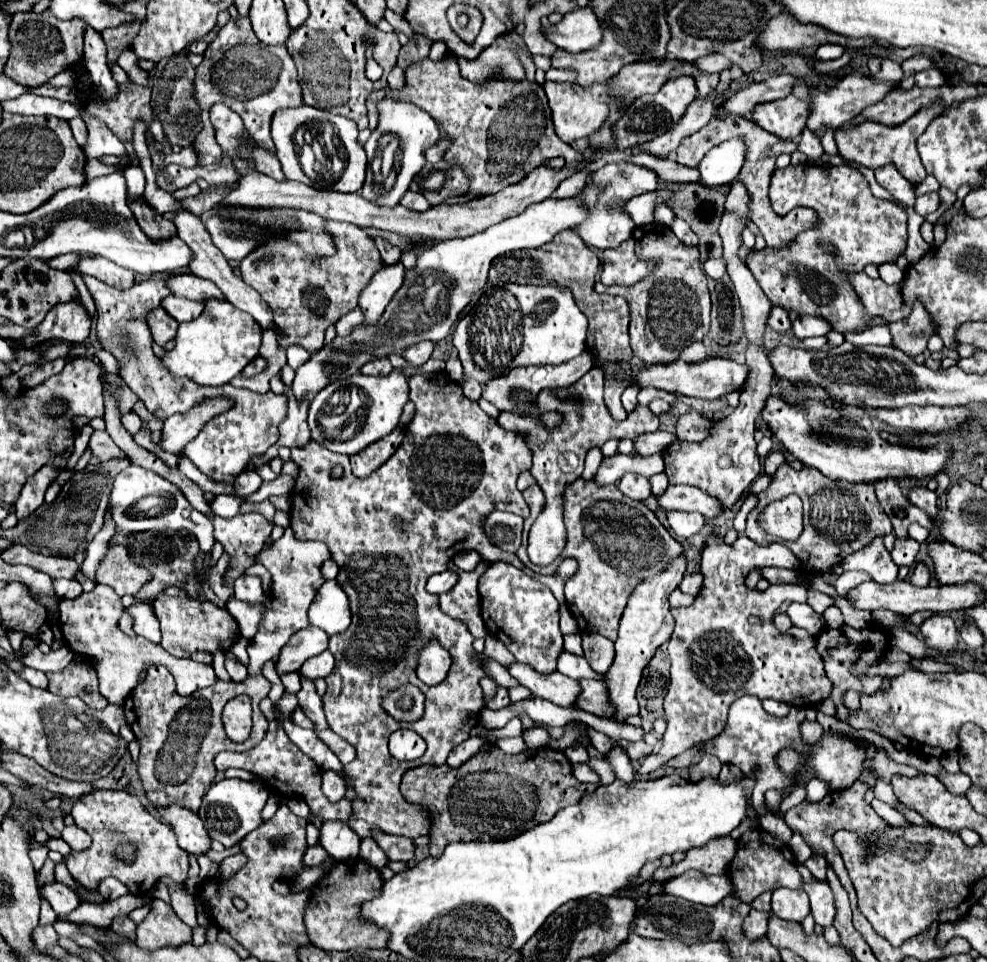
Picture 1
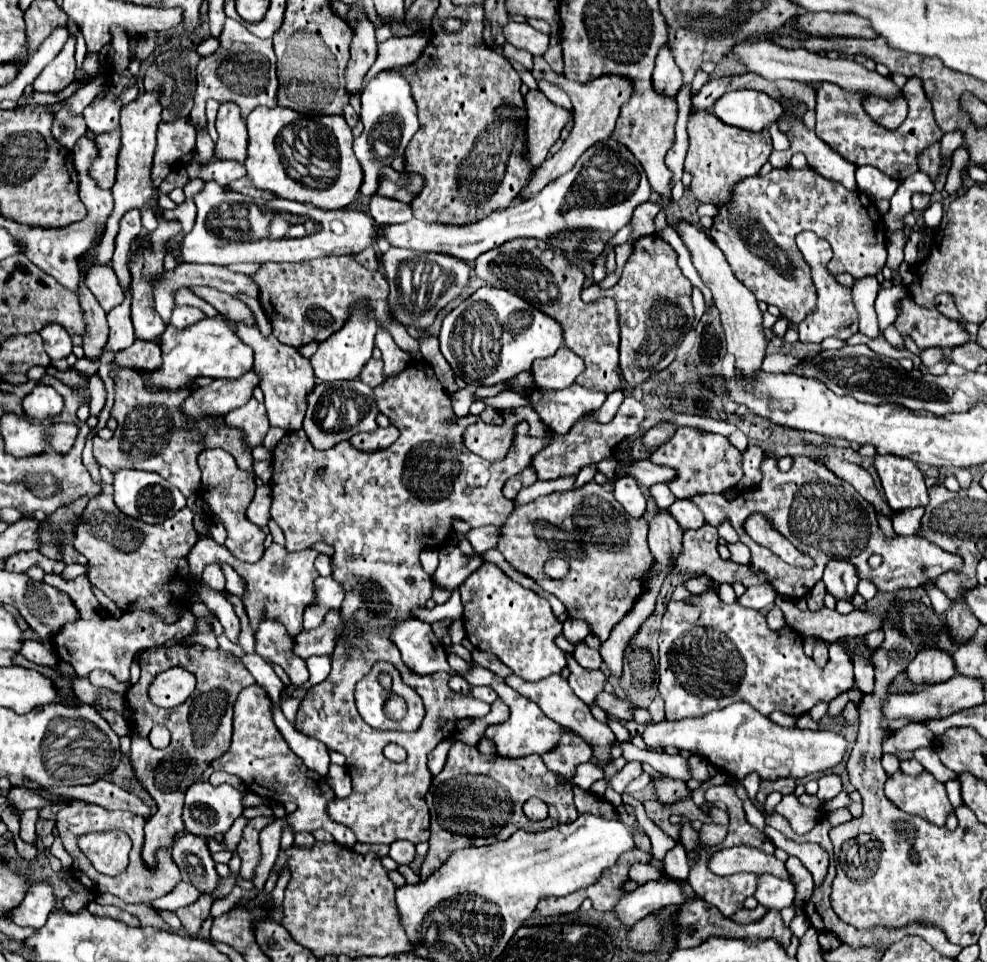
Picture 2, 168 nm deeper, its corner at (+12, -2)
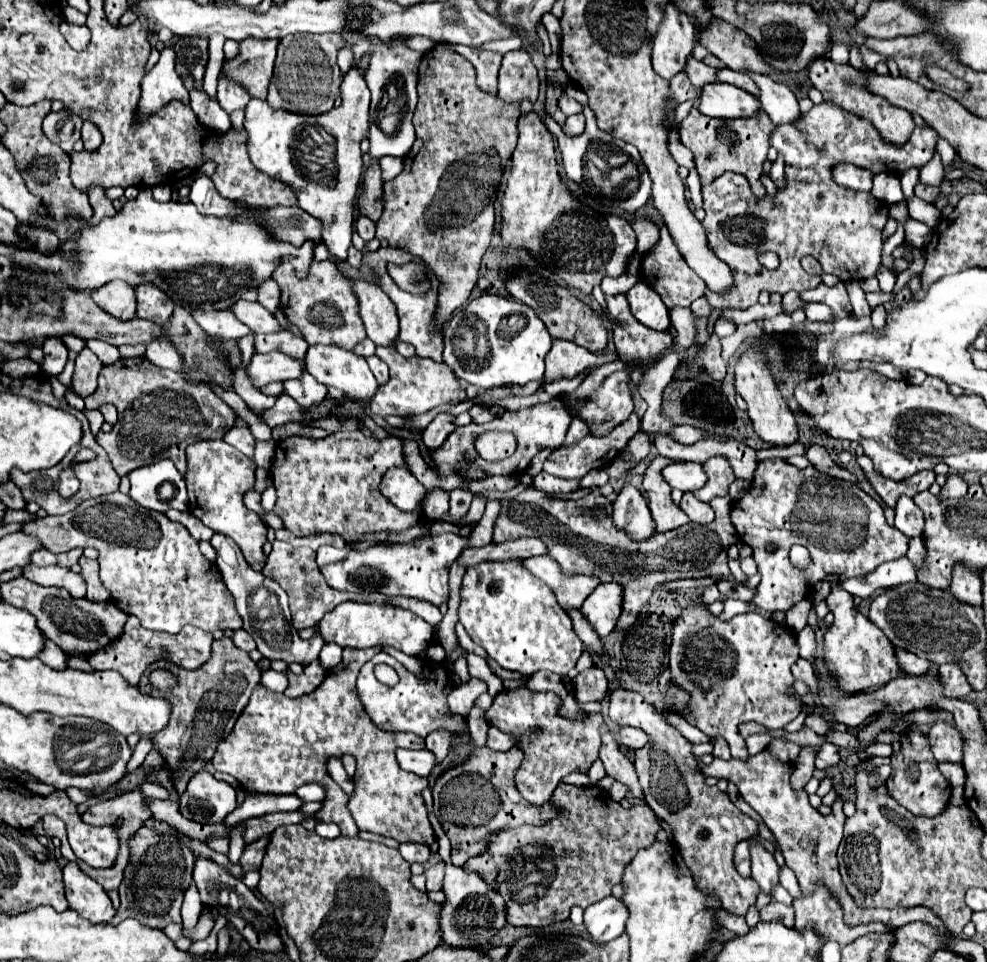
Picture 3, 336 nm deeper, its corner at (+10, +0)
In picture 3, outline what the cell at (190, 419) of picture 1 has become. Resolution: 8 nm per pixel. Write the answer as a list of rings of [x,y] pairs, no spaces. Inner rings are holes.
[[[268,352],[268,354],[254,354],[250,364],[246,366],[250,382],[260,390],[262,386],[278,380],[298,378],[304,366],[300,360],[294,360],[282,352]]]

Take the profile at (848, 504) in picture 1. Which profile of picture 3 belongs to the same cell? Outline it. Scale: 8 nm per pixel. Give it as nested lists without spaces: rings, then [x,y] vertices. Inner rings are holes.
[[[782,458],[758,464],[750,490],[730,510],[730,522],[740,540],[754,550],[752,556],[762,578],[752,604],[768,612],[786,612],[822,580],[842,584],[848,578],[864,578],[888,560],[904,558],[910,540],[886,524],[882,506],[856,484],[826,476],[812,466],[800,470]],[[768,544],[774,546],[772,552],[766,550]],[[794,544],[808,548],[814,558],[810,568],[798,570],[790,564],[788,552]]]

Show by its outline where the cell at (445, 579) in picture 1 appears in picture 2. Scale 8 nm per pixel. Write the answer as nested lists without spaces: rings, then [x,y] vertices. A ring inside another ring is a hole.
[[[444,546],[440,550],[440,564],[434,574],[434,582],[442,588],[456,590],[482,564],[484,564],[484,558],[478,554],[466,556],[456,546]]]

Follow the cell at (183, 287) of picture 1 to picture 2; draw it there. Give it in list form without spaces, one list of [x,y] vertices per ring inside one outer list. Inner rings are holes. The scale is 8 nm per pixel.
[[[194,286],[192,292],[194,292],[198,298],[210,302],[220,314],[224,314],[224,316],[230,318],[232,322],[244,322],[246,326],[254,326],[254,324],[256,324],[254,312],[252,312],[242,300],[238,300],[236,296],[230,296],[230,294],[212,290],[212,288],[200,288],[200,286]]]

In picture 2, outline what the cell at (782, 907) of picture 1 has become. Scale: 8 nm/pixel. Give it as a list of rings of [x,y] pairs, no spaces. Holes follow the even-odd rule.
[[[760,874],[754,896],[768,910],[782,910],[794,902],[794,886],[792,882],[784,882],[782,878],[774,878],[772,874]]]

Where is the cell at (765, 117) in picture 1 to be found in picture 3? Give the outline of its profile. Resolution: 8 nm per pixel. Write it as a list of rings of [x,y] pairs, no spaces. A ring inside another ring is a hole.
[[[706,84],[702,88],[702,98],[698,110],[712,118],[736,120],[736,118],[752,118],[760,110],[760,100],[742,88],[732,84]]]

